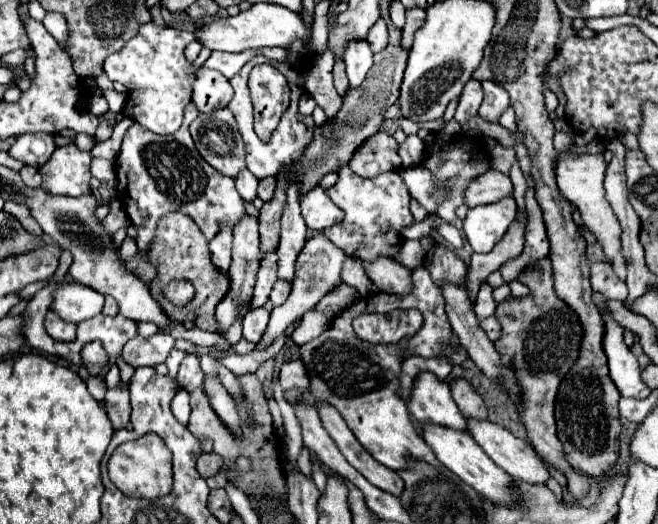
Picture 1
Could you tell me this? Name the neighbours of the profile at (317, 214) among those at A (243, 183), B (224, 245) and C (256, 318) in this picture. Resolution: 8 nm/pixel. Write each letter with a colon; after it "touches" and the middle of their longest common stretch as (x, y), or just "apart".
A: apart
B: apart
C: apart

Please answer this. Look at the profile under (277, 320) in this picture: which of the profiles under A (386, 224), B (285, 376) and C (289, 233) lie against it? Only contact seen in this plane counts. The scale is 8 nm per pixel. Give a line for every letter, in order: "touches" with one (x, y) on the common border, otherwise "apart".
A: touches (334, 244)
B: apart
C: touches (296, 259)

